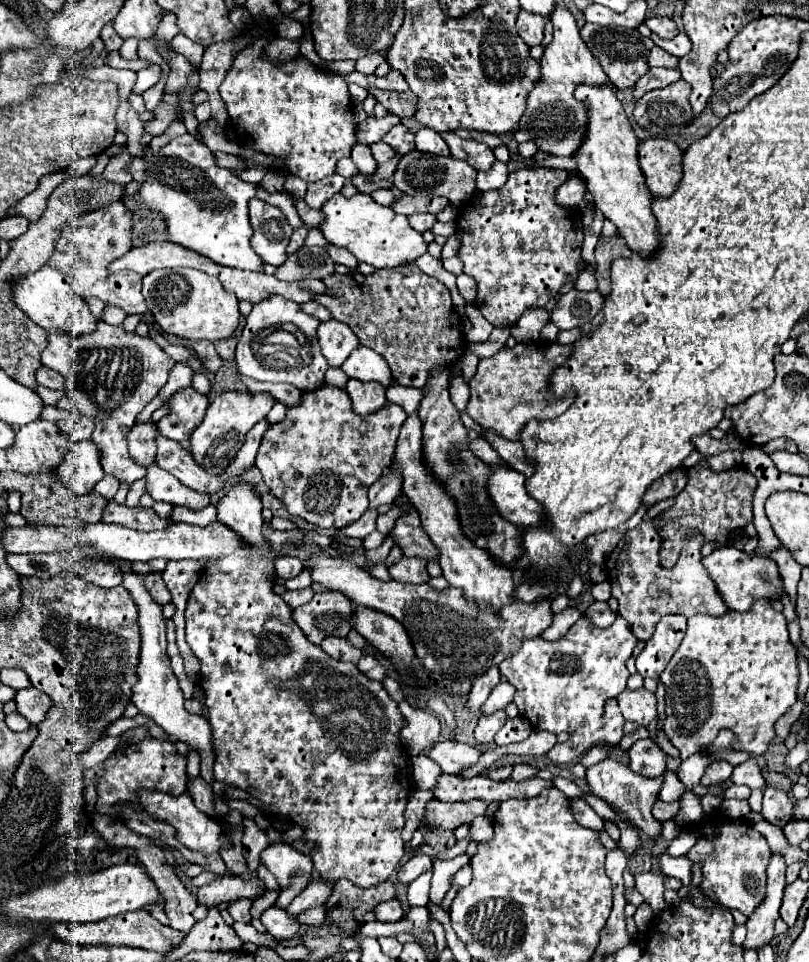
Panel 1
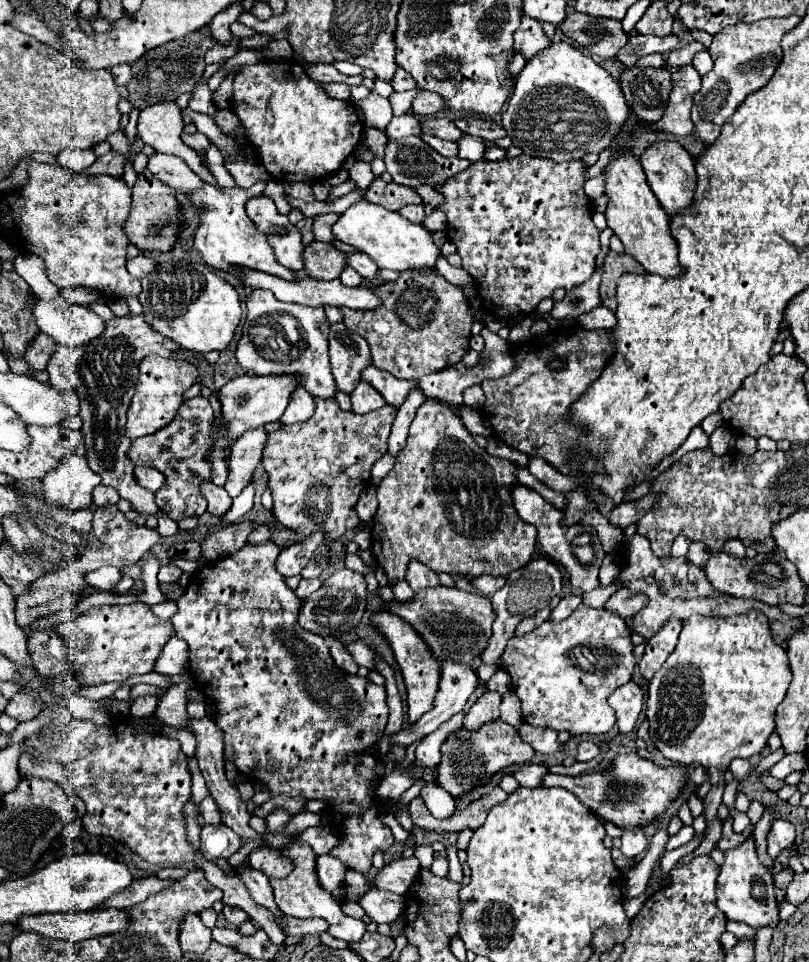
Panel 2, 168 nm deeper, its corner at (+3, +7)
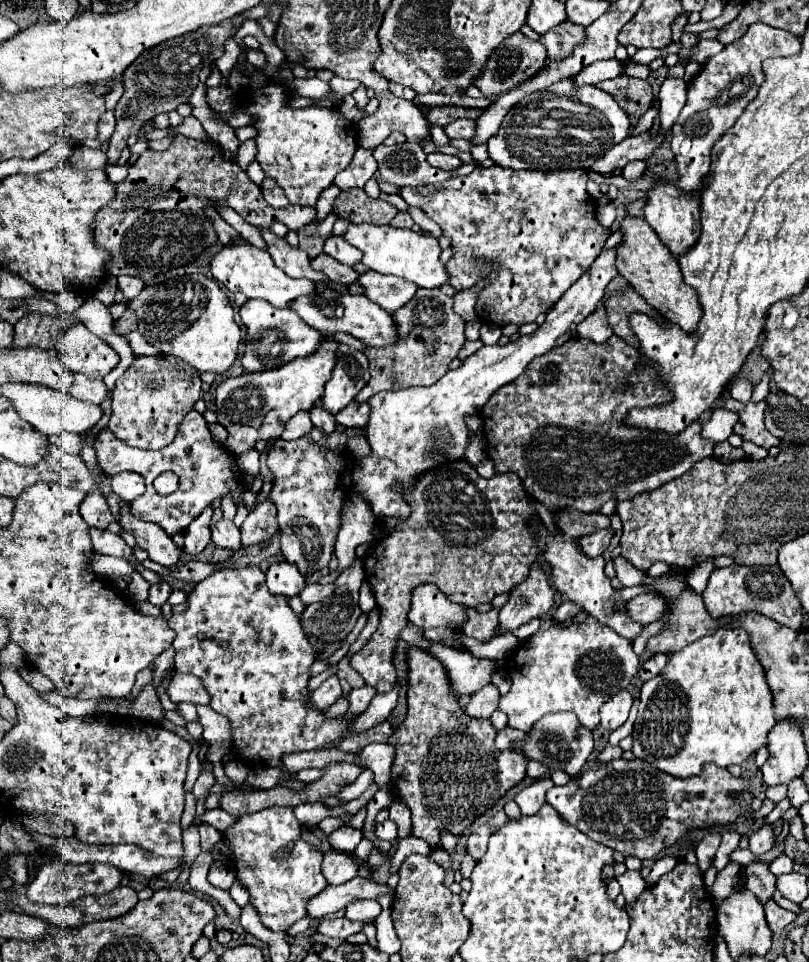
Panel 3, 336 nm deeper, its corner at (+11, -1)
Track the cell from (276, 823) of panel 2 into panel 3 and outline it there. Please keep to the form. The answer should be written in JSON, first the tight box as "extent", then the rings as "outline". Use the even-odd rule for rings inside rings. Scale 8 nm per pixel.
{"extent":[225,806,327,932],"outline":[[[271,806],[271,808],[265,808],[261,812],[255,812],[255,814],[245,814],[241,816],[233,828],[225,830],[225,840],[229,840],[229,844],[233,846],[233,858],[231,862],[235,862],[235,872],[237,872],[237,878],[241,880],[241,884],[249,890],[251,894],[251,904],[257,908],[257,912],[263,916],[263,924],[267,928],[271,928],[273,932],[285,932],[289,926],[293,926],[297,920],[303,918],[303,914],[307,912],[307,902],[309,898],[317,896],[319,892],[325,890],[327,882],[323,880],[323,874],[321,874],[321,860],[323,860],[323,854],[301,840],[301,824],[299,820],[295,818],[293,814],[293,808],[289,806]],[[289,842],[293,842],[293,848],[289,850],[289,854],[285,858],[277,858],[275,854],[285,848]]]}

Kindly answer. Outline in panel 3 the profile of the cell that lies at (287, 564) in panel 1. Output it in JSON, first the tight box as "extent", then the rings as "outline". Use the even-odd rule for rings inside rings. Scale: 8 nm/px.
{"extent":[267,560,305,596],"outline":[[[287,560],[275,562],[267,570],[267,588],[275,594],[283,596],[295,596],[305,588],[303,574],[299,568]]]}

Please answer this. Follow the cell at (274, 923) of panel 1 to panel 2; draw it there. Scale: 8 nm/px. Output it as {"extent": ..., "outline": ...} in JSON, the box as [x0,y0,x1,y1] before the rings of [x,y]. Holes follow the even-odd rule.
{"extent":[283,916,327,936],"outline":[[[283,916],[283,922],[285,922],[287,934],[291,934],[291,936],[327,932],[327,922],[319,920],[319,918],[291,918],[291,916]]]}

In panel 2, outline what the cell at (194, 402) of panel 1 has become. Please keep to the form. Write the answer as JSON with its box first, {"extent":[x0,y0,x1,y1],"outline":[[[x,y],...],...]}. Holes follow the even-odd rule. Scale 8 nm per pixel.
{"extent":[127,396,213,522],"outline":[[[203,396],[185,400],[179,408],[177,416],[171,420],[169,426],[161,428],[159,432],[133,440],[127,454],[131,456],[131,462],[153,466],[159,472],[165,474],[165,486],[155,492],[159,508],[175,522],[189,518],[189,516],[201,516],[207,510],[207,500],[199,492],[199,484],[203,480],[211,480],[211,462],[207,460],[207,452],[211,452],[213,440],[213,408],[209,400]]]}

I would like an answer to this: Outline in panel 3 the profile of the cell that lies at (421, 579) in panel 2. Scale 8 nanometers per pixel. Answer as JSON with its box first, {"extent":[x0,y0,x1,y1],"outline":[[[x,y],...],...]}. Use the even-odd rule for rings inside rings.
{"extent":[407,584,465,628],"outline":[[[419,584],[411,592],[411,608],[407,614],[409,622],[421,628],[435,628],[435,626],[461,626],[465,620],[465,608],[447,600],[435,584]]]}

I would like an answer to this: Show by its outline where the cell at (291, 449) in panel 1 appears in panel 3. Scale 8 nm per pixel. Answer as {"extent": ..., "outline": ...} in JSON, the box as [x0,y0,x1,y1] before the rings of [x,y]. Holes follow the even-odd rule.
{"extent":[267,428,365,574],"outline":[[[313,428],[309,434],[301,436],[299,440],[281,440],[277,438],[267,454],[267,466],[273,474],[273,488],[269,494],[269,500],[277,508],[277,524],[279,524],[279,536],[281,536],[281,552],[283,556],[297,564],[301,574],[325,568],[333,556],[337,532],[341,528],[341,510],[343,502],[349,496],[353,488],[353,468],[355,460],[347,450],[347,442],[353,436],[363,436],[365,428],[347,428],[345,432],[331,432],[325,434],[321,428]]]}

